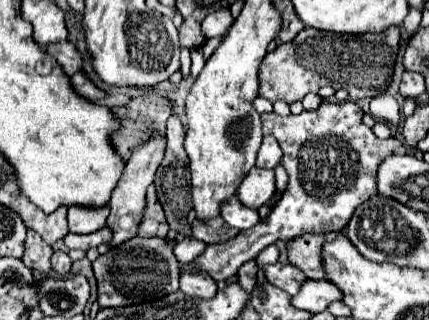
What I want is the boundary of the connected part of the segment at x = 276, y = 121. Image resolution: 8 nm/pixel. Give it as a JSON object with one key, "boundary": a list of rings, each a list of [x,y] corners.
{"boundary":[[[323,101],[317,111],[303,111],[299,115],[287,115],[287,117],[281,117],[277,113],[261,115],[263,133],[267,133],[267,135],[271,133],[283,149],[283,161],[281,163],[283,163],[283,167],[289,175],[289,185],[287,185],[285,193],[275,203],[275,207],[271,209],[267,219],[261,219],[259,225],[255,225],[255,229],[241,231],[239,237],[233,237],[231,241],[207,245],[207,249],[193,263],[183,263],[181,267],[183,269],[201,269],[201,271],[209,273],[215,281],[227,281],[237,273],[237,269],[245,261],[255,259],[261,249],[265,249],[267,245],[271,245],[279,239],[289,241],[291,237],[299,237],[303,233],[321,235],[321,233],[341,231],[347,225],[347,221],[351,219],[355,207],[361,205],[363,201],[367,201],[367,197],[377,193],[375,177],[377,177],[377,167],[383,161],[383,157],[407,153],[407,147],[401,141],[397,141],[395,137],[389,137],[385,141],[377,139],[373,135],[373,131],[367,125],[363,125],[361,117],[363,117],[363,109],[355,101],[343,101],[343,103]]]}

